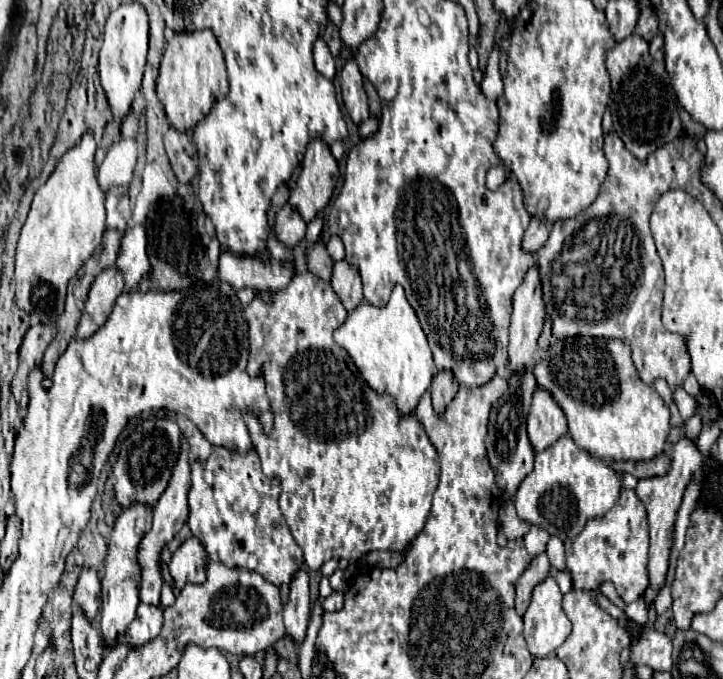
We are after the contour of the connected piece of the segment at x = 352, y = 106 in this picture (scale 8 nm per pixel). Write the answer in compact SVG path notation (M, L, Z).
M347 60L347 64L341 70L341 94L345 108L355 124L361 124L369 118L369 106L367 106L367 94L363 90L363 76L355 64L355 60Z

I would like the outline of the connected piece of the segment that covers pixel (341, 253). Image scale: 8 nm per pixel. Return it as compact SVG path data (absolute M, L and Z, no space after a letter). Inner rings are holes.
M331 236L331 240L327 242L327 250L329 250L329 254L331 254L331 258L335 262L345 258L345 248L343 248L343 244L341 244L341 240L337 236Z

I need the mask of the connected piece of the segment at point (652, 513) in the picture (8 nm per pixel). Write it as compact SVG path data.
M681 438L677 444L673 444L673 462L671 462L671 470L661 478L643 478L637 482L637 496L639 500L645 504L647 510L647 518L649 518L649 532L651 532L651 548L649 548L649 588L645 590L645 602L655 600L659 588L665 582L665 574L667 574L667 566L669 566L669 552L671 552L671 532L673 532L673 524L677 518L677 510L681 506L681 498L683 492L691 480L691 474L697 472L701 468L701 454L695 448L695 444L691 444L689 440Z

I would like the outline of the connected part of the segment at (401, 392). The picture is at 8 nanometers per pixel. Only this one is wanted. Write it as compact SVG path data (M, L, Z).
M399 284L393 288L387 306L375 308L365 302L359 304L347 316L347 322L335 330L335 342L349 352L361 376L377 394L383 394L385 388L385 394L393 396L403 416L415 412L421 396L437 374L425 332Z

